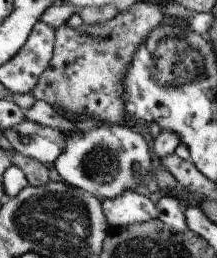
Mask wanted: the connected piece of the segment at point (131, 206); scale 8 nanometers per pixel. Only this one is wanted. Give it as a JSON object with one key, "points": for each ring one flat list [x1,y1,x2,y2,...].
{"points":[[133,191,102,201,103,214,111,229,144,223,158,216,156,204,151,199]]}

